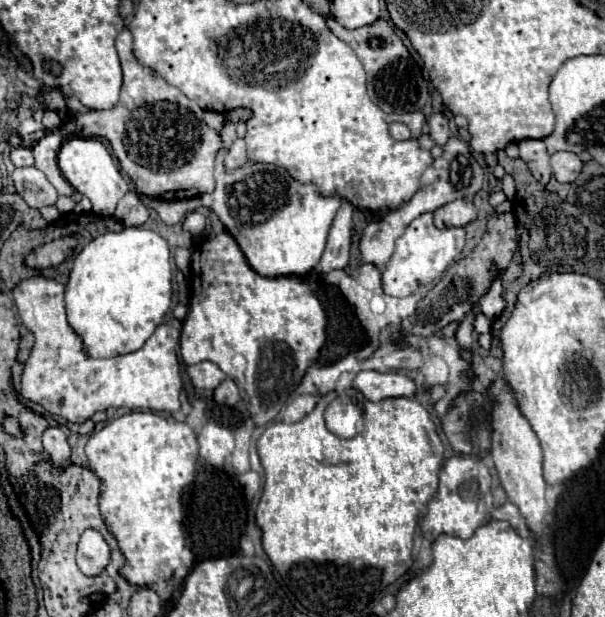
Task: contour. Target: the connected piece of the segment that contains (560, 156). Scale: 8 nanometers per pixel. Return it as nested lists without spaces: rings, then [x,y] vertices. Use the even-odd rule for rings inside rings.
[[[555,152],[551,156],[551,166],[553,166],[553,176],[559,182],[573,182],[581,172],[583,162],[573,152]]]

